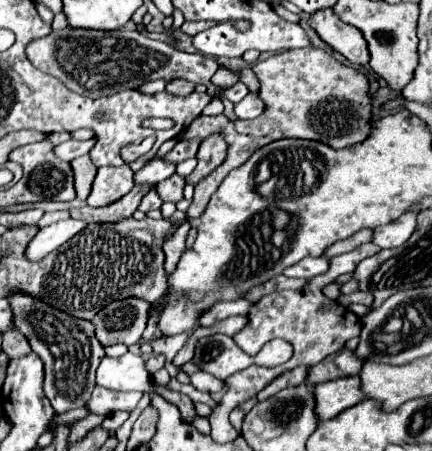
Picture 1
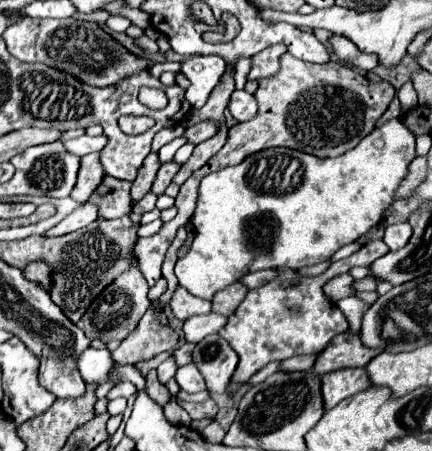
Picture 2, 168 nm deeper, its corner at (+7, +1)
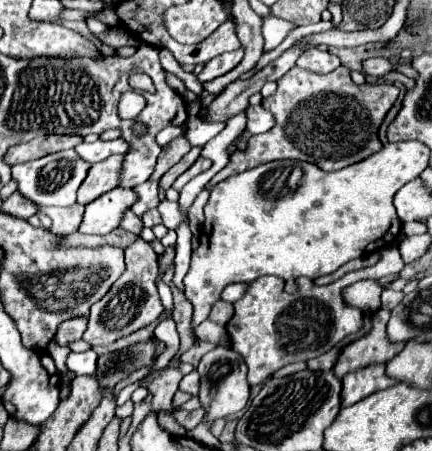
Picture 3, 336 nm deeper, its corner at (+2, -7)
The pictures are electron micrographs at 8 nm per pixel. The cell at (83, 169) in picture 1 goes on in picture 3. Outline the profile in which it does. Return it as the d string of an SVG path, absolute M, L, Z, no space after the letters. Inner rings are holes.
M110 156L98 164L94 164L82 182L82 188L78 188L78 202L90 204L90 200L96 200L98 196L106 194L108 190L116 188L120 184L120 172L122 172L124 156Z

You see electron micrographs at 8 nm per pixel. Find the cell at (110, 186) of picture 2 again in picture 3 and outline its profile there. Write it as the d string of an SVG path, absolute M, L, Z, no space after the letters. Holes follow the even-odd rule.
M126 212L122 224L122 228L134 232L138 238L134 244L130 244L126 250L124 250L124 256L126 256L126 270L124 274L114 282L114 286L110 288L110 292L98 300L98 304L94 304L90 308L90 320L88 320L88 330L84 332L84 340L92 346L96 344L112 344L116 342L118 338L124 338L144 326L148 326L150 322L154 322L162 312L162 302L160 302L160 296L158 296L158 290L156 290L156 278L158 278L158 256L156 252L152 250L152 246L148 242L142 240L140 232L144 228L142 220L138 216L130 212Z

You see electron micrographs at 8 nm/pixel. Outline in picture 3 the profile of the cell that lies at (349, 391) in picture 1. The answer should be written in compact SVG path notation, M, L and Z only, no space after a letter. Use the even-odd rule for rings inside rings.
M372 364L368 368L354 370L342 378L342 404L352 406L362 398L398 384L396 378L386 376L384 364Z

